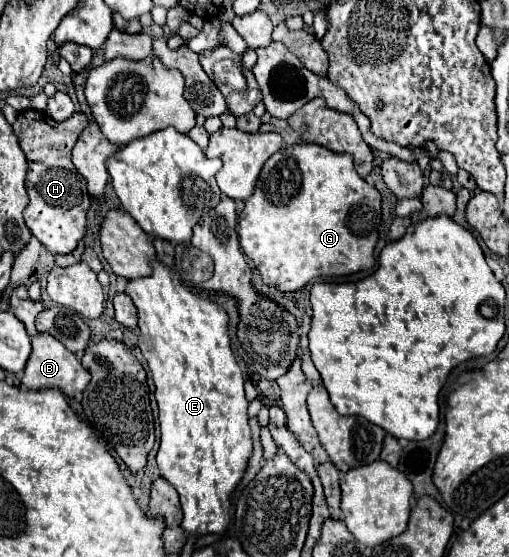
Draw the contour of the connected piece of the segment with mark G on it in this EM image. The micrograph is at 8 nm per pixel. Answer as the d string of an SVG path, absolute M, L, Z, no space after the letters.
M297 143L277 151L263 165L255 191L239 215L239 241L267 285L297 291L315 277L341 277L371 269L375 265L379 223L381 193L357 175L349 155L337 155L313 143Z

